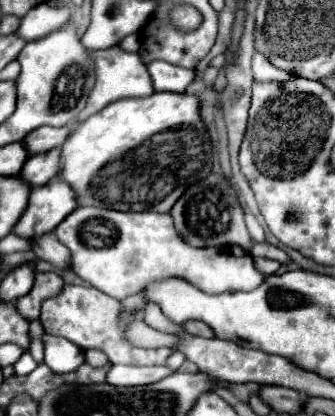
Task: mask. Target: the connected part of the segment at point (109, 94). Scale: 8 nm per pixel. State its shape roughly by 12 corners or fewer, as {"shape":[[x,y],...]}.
{"shape":[[92,50],[96,84],[76,122],[114,100],[154,94],[138,54]]}

